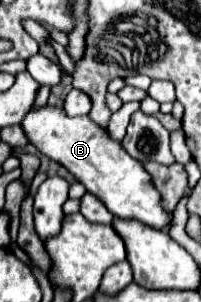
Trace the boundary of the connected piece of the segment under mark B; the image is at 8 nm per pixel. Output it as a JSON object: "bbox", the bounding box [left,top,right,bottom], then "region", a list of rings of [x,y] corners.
{"bbox":[20,104,172,228],"region":[[[46,104],[44,108],[32,108],[24,116],[20,126],[26,132],[28,142],[34,144],[38,152],[62,164],[78,182],[86,186],[90,194],[100,198],[114,216],[126,220],[134,218],[152,228],[170,226],[172,216],[162,210],[160,194],[156,192],[156,188],[152,188],[150,176],[144,166],[128,156],[122,144],[118,140],[112,140],[108,130],[92,122],[90,116],[70,118],[66,116],[64,108]]]}

